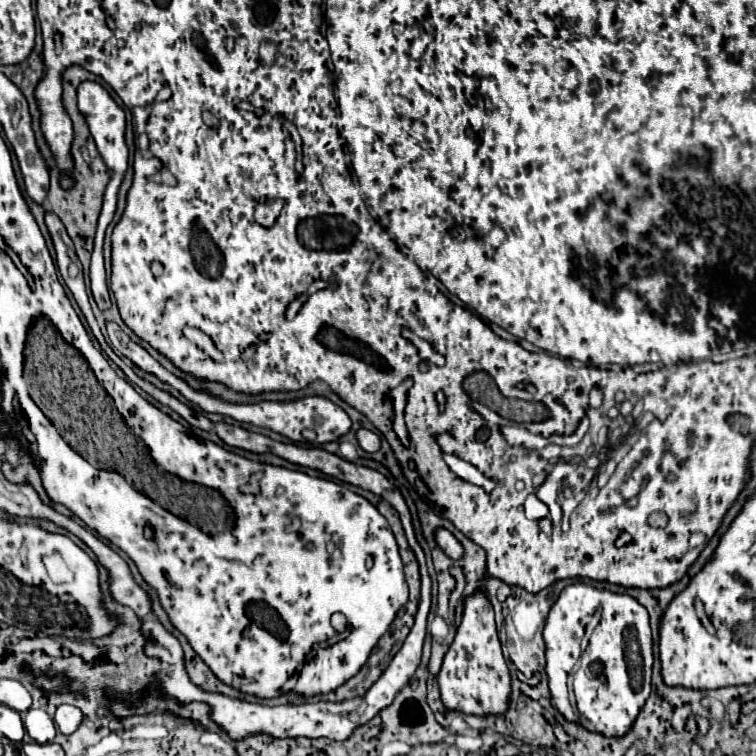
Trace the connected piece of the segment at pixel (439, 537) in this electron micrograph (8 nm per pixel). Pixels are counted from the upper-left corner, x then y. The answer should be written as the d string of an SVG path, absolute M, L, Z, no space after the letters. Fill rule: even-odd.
M444 527L436 529L436 545L438 545L450 559L454 559L454 561L464 555L462 543L460 543L448 529L444 529Z

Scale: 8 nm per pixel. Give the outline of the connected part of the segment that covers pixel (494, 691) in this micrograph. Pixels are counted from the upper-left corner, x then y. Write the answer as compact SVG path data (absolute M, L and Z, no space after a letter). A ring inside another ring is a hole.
M484 591L464 597L462 623L456 629L456 637L444 655L442 669L438 673L440 697L446 709L462 711L466 715L502 715L510 703L510 671L502 655L502 645L494 623L494 609Z

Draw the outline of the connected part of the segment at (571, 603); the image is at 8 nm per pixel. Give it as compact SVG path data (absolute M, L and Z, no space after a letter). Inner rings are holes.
M572 583L562 589L558 601L548 613L544 641L552 705L568 721L578 723L588 731L602 733L604 737L624 737L650 695L652 631L648 611L644 611L644 607L640 607L640 603L636 603L630 595L594 589L586 583ZM598 609L600 623L586 641L586 627ZM630 663L640 663L640 675L630 673ZM638 677L640 681L636 681ZM570 679L574 703L570 701Z

